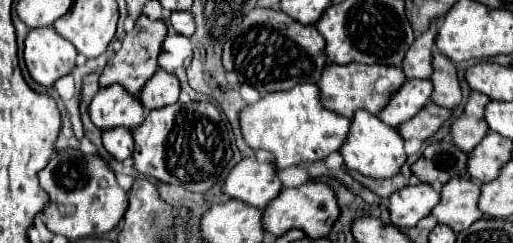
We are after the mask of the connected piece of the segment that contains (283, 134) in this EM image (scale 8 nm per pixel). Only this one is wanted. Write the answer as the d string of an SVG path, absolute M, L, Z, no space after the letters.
M304 84L286 92L264 94L258 102L240 110L240 130L246 144L252 150L270 152L276 168L324 160L328 154L340 150L348 128L348 118L332 114L320 106L320 90L316 84Z

